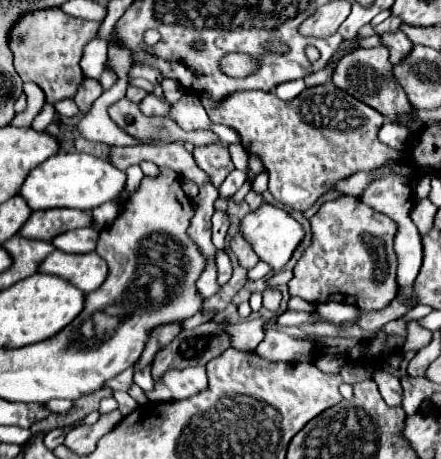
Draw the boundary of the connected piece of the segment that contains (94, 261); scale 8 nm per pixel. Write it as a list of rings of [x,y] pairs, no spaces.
[[[55,250],[43,260],[39,272],[65,278],[77,288],[81,288],[83,292],[93,292],[105,282],[109,268],[105,260],[97,256],[97,252],[67,254],[67,252]]]

